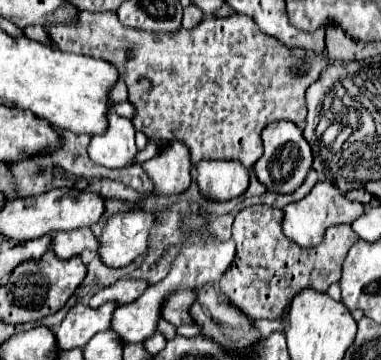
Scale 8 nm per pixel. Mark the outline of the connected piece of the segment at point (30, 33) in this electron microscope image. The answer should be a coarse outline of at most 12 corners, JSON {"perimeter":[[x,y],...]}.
{"perimeter":[[39,25],[23,29],[29,39],[53,45],[49,33]]}

